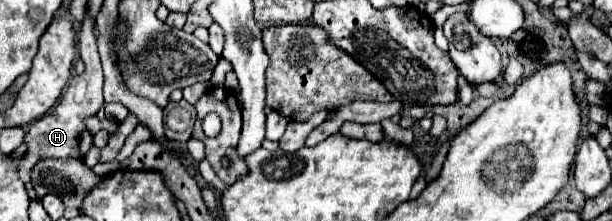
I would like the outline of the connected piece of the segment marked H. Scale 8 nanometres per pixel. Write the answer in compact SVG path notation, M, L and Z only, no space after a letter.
M88 16L84 18L82 30L78 34L78 50L80 50L80 56L86 64L86 72L82 76L76 76L70 80L62 100L52 110L52 116L38 118L26 130L24 144L28 146L28 150L18 166L20 166L20 180L24 182L30 200L38 200L38 194L34 192L32 178L30 178L30 172L32 172L34 164L38 164L38 160L44 160L44 158L80 158L82 160L84 154L92 148L92 132L86 128L86 118L96 116L100 112L100 108L104 106L104 98L102 98L102 82L104 80L102 80L98 44L96 44L96 38L92 32L92 22Z

